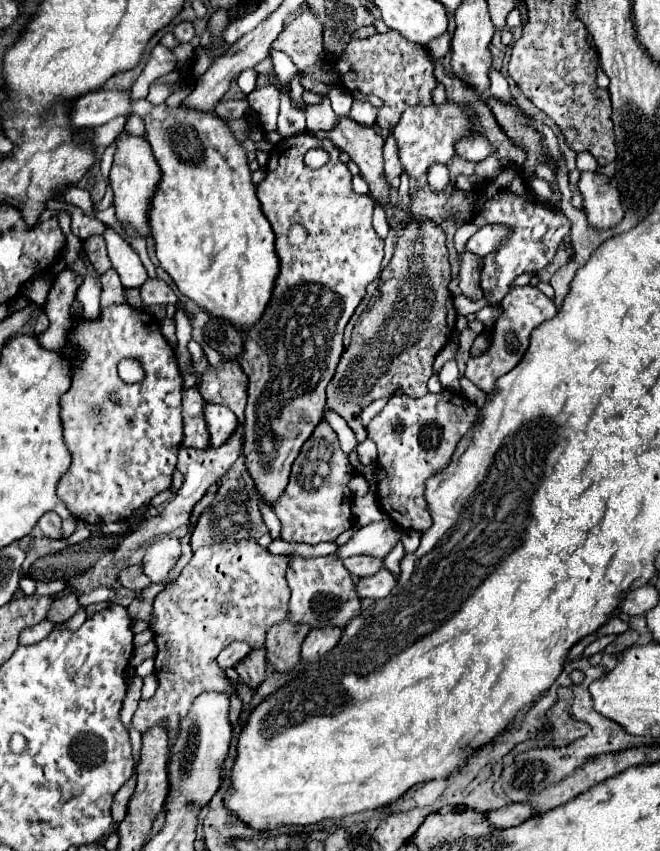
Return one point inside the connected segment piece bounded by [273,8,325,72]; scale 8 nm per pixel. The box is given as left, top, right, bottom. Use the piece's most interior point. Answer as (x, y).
(302, 38)

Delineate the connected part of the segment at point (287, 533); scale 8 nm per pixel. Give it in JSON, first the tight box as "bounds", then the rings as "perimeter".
{"bounds":[275,420,353,542],"perimeter":[[[321,420],[311,438],[303,444],[289,476],[289,484],[275,502],[275,514],[283,524],[285,542],[335,542],[341,532],[351,528],[351,490],[347,488],[349,478],[353,476],[353,466],[339,448],[337,434],[333,428]]]}

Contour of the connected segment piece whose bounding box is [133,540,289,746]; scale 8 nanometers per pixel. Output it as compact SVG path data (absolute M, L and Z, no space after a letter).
M239 540L239 544L213 544L193 552L191 562L183 568L181 576L169 586L165 586L165 590L157 594L153 602L151 630L155 634L157 644L155 674L159 678L159 688L153 698L141 700L137 706L133 726L139 732L145 732L147 728L163 720L167 722L171 746L175 742L175 728L179 726L179 720L187 714L191 700L195 700L195 696L199 696L199 692L203 690L227 688L227 684L223 684L223 670L217 666L215 658L219 650L223 650L235 640L247 642L251 648L263 648L267 628L287 616L289 586L285 580L285 570L287 558L269 554L265 548L257 546L255 540Z

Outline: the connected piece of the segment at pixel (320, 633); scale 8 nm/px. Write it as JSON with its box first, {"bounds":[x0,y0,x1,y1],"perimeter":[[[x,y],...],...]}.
{"bounds":[301,626,341,662],"perimeter":[[[327,626],[327,628],[313,628],[307,634],[307,640],[303,640],[303,648],[301,648],[301,658],[305,662],[317,662],[321,660],[327,650],[331,650],[337,642],[339,642],[341,630]]]}

